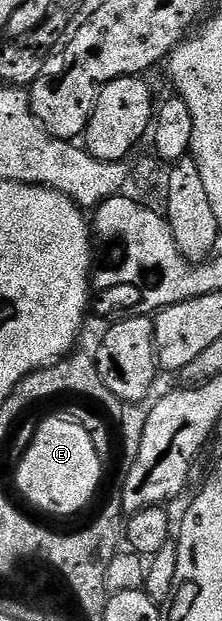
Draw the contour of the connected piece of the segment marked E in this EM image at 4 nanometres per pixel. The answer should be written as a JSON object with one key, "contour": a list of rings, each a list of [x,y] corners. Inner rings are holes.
{"contour":[[[73,418],[46,419],[18,463],[18,487],[30,503],[54,515],[74,515],[90,503],[102,483],[104,460],[96,457],[92,437]]]}

